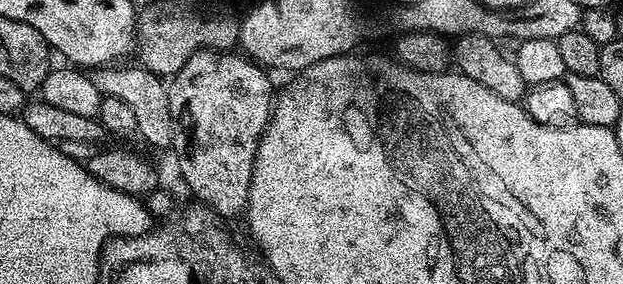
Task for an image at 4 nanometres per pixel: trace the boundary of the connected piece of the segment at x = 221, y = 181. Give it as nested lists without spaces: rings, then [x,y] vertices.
[[[205,50],[193,53],[193,57],[181,65],[167,88],[169,113],[174,127],[173,150],[179,154],[179,171],[188,189],[199,198],[196,200],[224,220],[234,215],[242,216],[247,210],[255,150],[273,110],[271,79],[267,75],[270,74],[264,68],[242,54]]]

